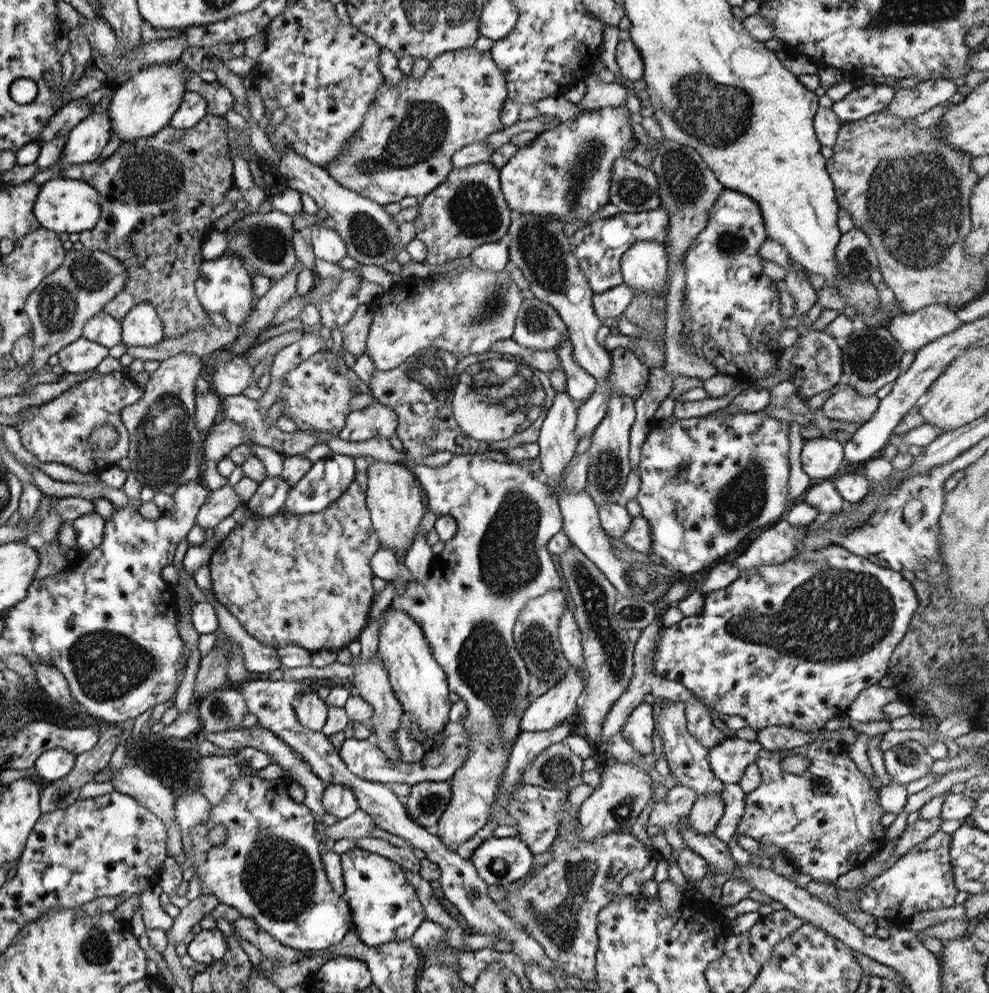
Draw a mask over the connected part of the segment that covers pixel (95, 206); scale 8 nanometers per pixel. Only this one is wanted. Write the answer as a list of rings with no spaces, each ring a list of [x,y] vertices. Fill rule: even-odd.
[[[57,177],[47,180],[39,186],[33,200],[33,216],[41,228],[59,233],[81,233],[91,231],[97,225],[100,216],[100,203],[97,191],[82,180]]]

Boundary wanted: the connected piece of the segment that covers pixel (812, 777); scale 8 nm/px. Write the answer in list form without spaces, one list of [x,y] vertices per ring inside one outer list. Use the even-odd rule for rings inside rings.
[[[825,740],[805,745],[789,750],[762,749],[758,753],[754,764],[757,764],[761,781],[755,789],[744,794],[743,815],[738,821],[736,833],[743,833],[761,845],[771,844],[779,848],[797,872],[809,874],[812,880],[834,883],[851,868],[864,864],[885,843],[886,828],[879,822],[883,809],[875,803],[879,789],[871,787],[869,779],[855,767],[844,744]],[[796,755],[807,760],[805,770],[800,774],[784,772],[780,763]]]

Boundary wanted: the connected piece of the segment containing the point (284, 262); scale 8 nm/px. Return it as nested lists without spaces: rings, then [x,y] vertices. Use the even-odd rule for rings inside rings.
[[[271,210],[267,214],[246,211],[240,220],[235,220],[223,232],[226,252],[242,263],[250,278],[259,274],[274,280],[285,276],[297,262],[291,242],[293,233],[292,218],[276,210]]]

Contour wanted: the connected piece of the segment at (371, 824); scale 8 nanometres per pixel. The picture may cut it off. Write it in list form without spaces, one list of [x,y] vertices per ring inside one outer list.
[[[358,808],[351,816],[343,818],[333,826],[327,826],[324,834],[326,834],[327,839],[332,841],[338,839],[355,840],[367,837],[369,832],[373,832],[375,828],[380,827],[374,822],[374,818]]]

